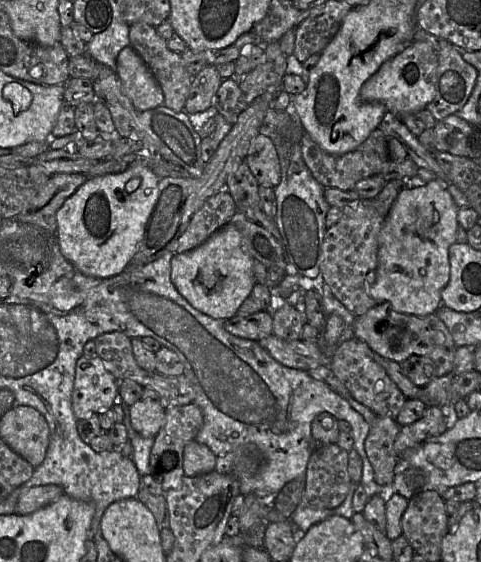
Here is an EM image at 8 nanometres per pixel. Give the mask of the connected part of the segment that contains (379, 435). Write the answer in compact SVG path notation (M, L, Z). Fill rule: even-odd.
M376 415L370 424L364 449L374 471L377 484L392 484L395 474L401 469L400 459L394 450L394 442L401 426L396 419Z

